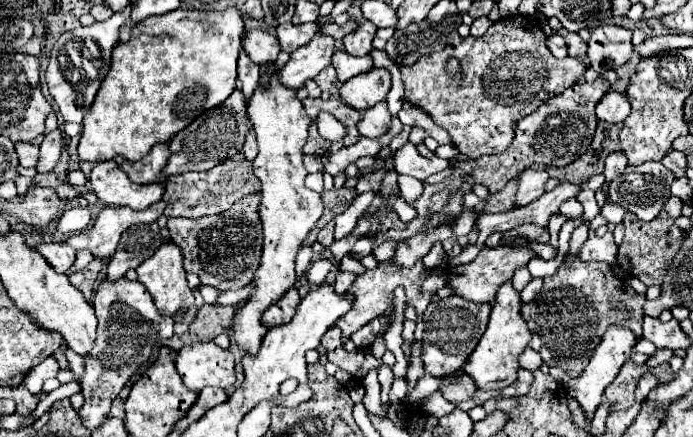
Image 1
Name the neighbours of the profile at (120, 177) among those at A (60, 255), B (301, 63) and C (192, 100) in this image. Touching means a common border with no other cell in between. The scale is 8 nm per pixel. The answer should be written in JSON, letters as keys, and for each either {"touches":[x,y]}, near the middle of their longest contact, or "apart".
{"A":"apart","B":"apart","C":{"touches":[103,161]}}

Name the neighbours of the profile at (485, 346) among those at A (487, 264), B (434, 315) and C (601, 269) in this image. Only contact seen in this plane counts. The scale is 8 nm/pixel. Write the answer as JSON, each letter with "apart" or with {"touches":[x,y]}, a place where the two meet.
{"A":{"touches":[498,290]},"B":{"touches":[480,336]},"C":{"touches":[526,324]}}

